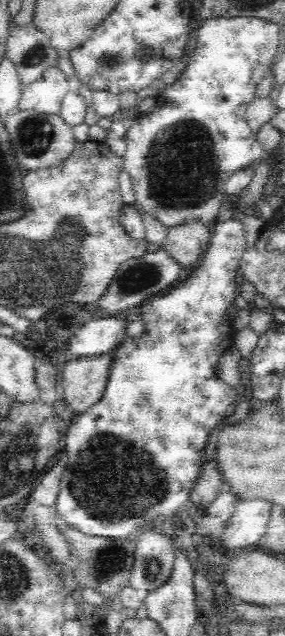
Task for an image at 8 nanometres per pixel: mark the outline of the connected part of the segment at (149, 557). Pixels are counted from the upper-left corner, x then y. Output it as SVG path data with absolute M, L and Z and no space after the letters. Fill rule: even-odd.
M150 529L141 533L136 543L138 549L129 587L152 594L173 579L177 565L176 549L170 537L156 535Z

